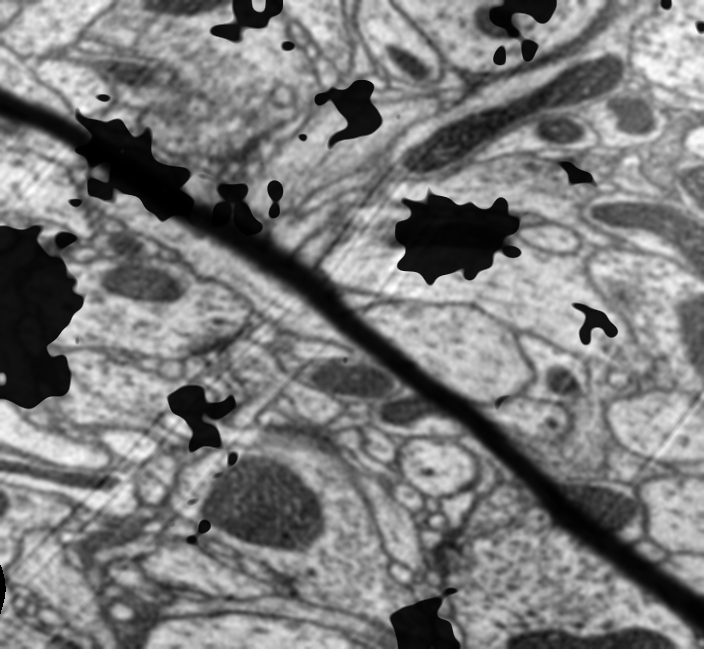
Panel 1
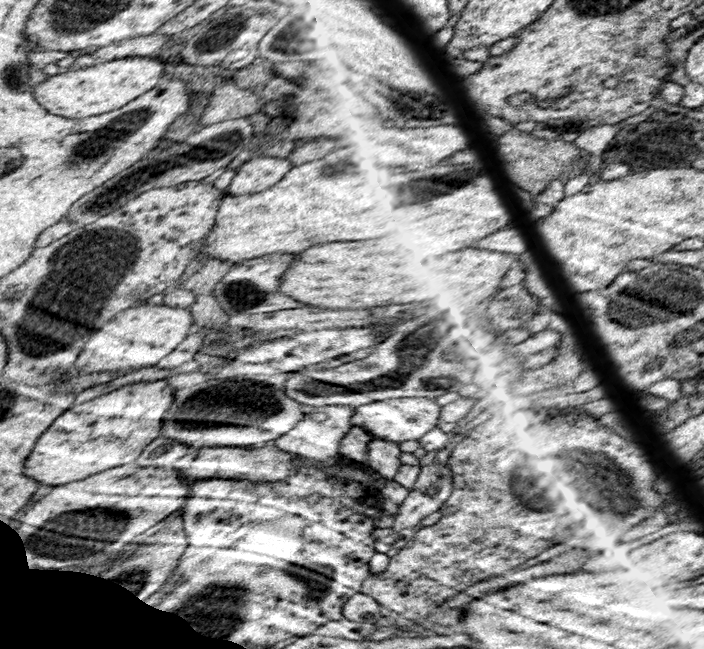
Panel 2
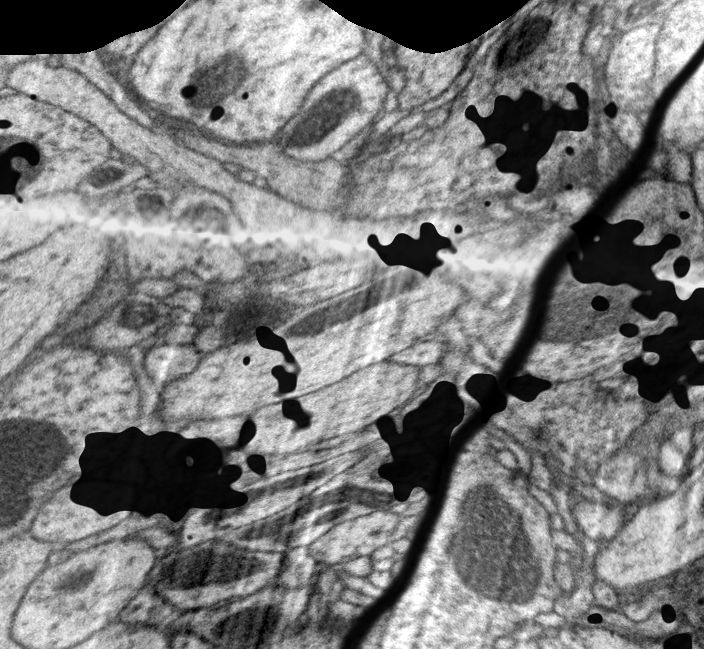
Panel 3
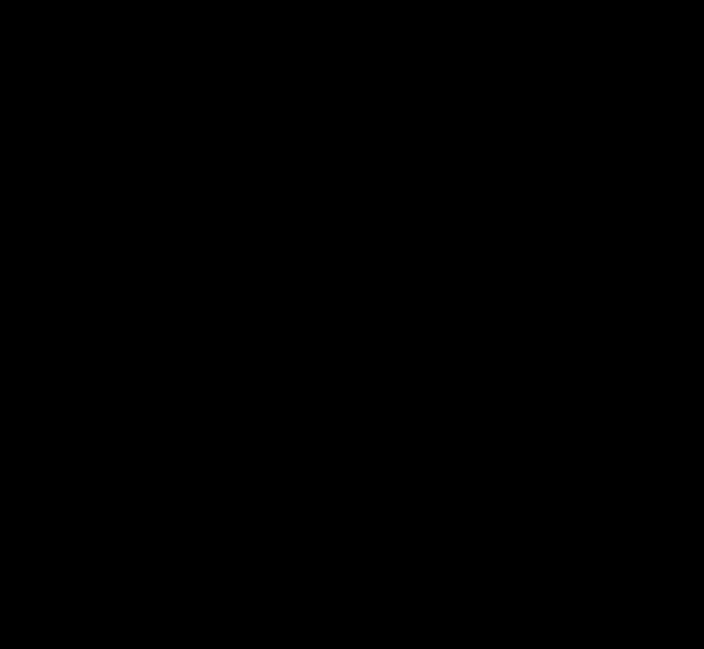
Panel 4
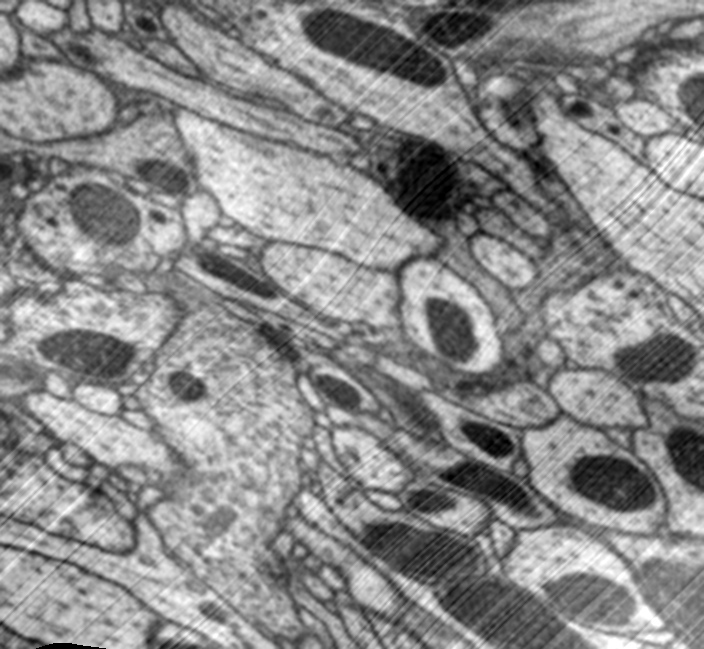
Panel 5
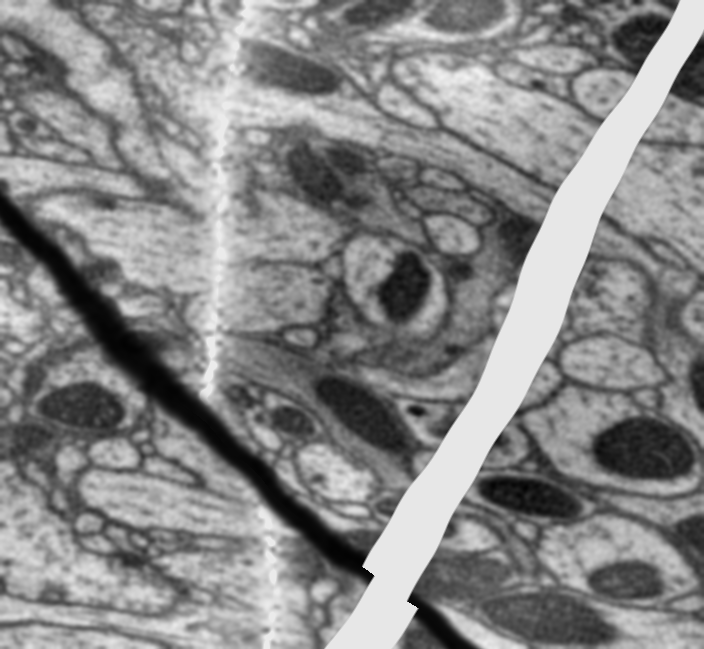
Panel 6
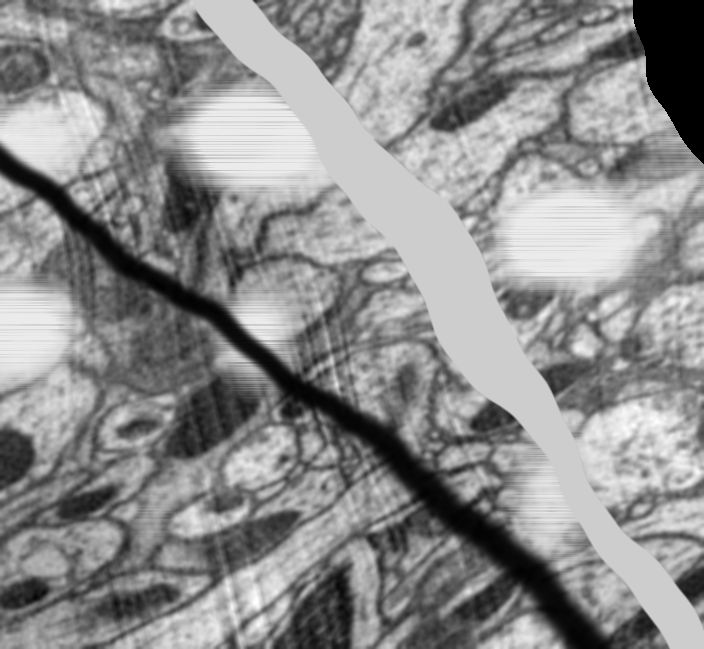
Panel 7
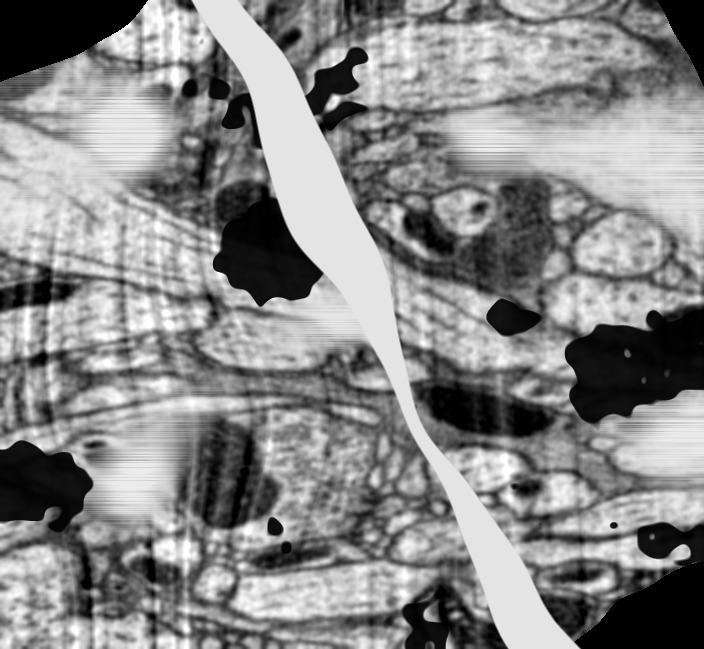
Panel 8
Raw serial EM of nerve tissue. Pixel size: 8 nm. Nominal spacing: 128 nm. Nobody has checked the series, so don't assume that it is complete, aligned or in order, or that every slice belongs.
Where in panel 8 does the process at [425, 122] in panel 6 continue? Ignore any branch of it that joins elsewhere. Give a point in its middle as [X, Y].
[366, 122]

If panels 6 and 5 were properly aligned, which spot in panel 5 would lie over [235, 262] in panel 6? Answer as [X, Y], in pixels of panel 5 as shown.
[308, 240]

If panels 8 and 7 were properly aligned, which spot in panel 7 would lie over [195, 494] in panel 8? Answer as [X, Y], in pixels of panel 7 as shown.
[424, 391]

